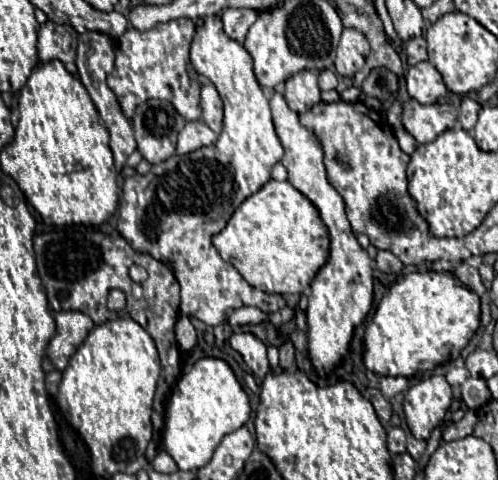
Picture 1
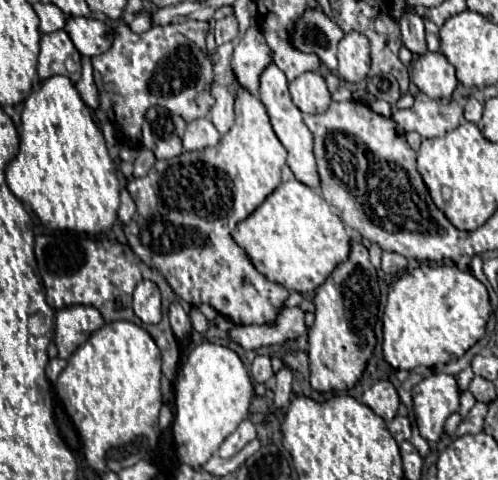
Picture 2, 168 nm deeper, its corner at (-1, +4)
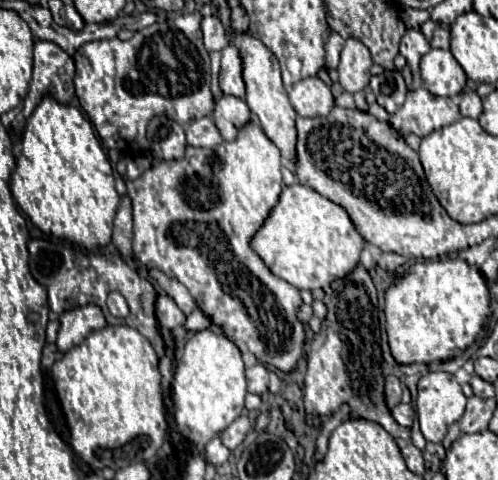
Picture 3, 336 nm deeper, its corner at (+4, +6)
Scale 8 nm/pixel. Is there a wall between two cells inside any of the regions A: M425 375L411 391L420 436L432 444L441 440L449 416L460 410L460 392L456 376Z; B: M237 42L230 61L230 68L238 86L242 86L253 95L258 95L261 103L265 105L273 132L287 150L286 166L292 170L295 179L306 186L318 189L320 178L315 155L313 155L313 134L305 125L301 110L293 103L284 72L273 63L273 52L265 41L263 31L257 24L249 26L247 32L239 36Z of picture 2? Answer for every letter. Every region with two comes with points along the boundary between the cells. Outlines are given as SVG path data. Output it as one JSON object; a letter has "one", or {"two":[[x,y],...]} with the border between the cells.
{"A":"one","B":{"two":[[272,61],[258,78],[258,94]]}}

